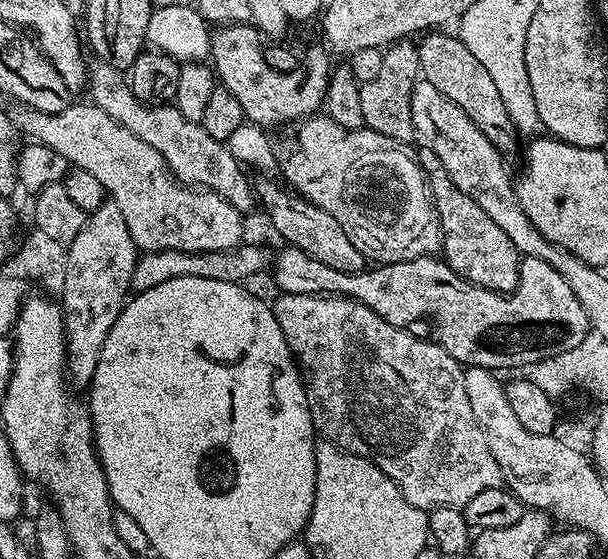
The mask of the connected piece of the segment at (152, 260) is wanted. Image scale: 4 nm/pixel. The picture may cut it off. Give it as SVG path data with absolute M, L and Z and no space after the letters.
M245 242L236 249L213 252L187 252L177 250L144 253L134 268L131 279L134 291L152 289L175 277L199 277L216 279L223 282L244 283L253 274L257 274L272 265L273 254L263 246Z

